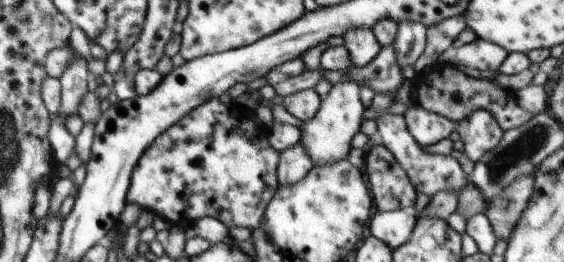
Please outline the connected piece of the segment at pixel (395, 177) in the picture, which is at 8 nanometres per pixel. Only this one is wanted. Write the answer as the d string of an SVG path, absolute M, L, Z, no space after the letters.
M382 143L366 153L364 167L364 174L369 176L375 208L379 212L414 209L419 193L406 176L406 171Z

